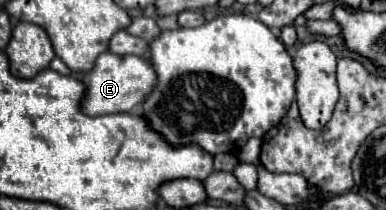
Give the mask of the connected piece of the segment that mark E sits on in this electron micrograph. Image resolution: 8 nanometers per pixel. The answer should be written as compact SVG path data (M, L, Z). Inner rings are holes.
M104 52L98 56L92 72L88 72L82 82L86 84L86 96L82 100L82 110L86 114L102 116L102 114L133 113L152 94L154 86L158 84L158 74L150 58Z

